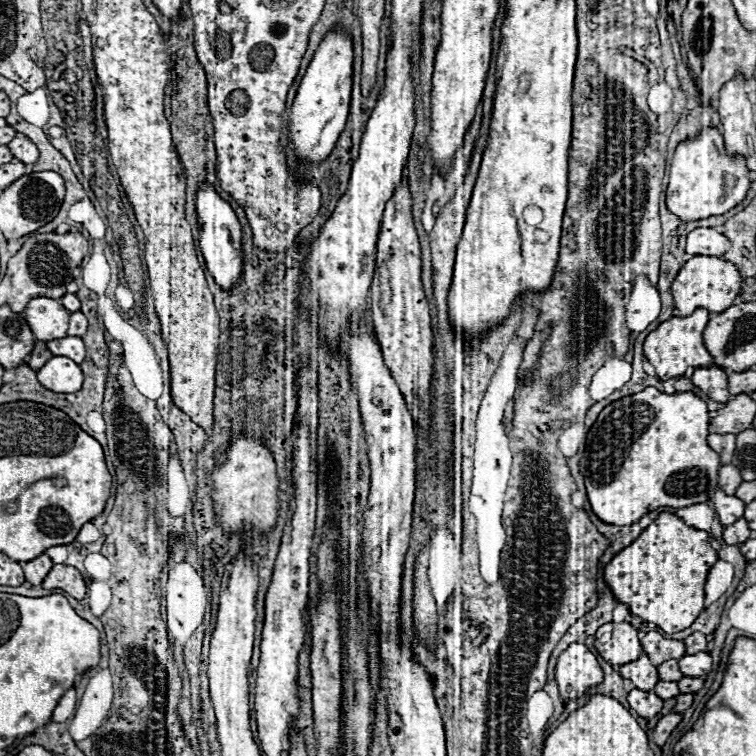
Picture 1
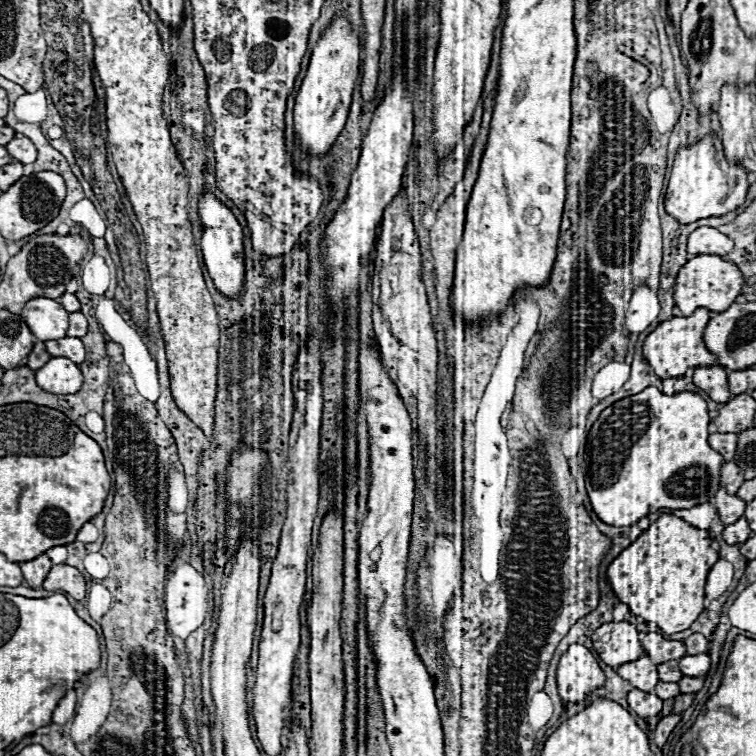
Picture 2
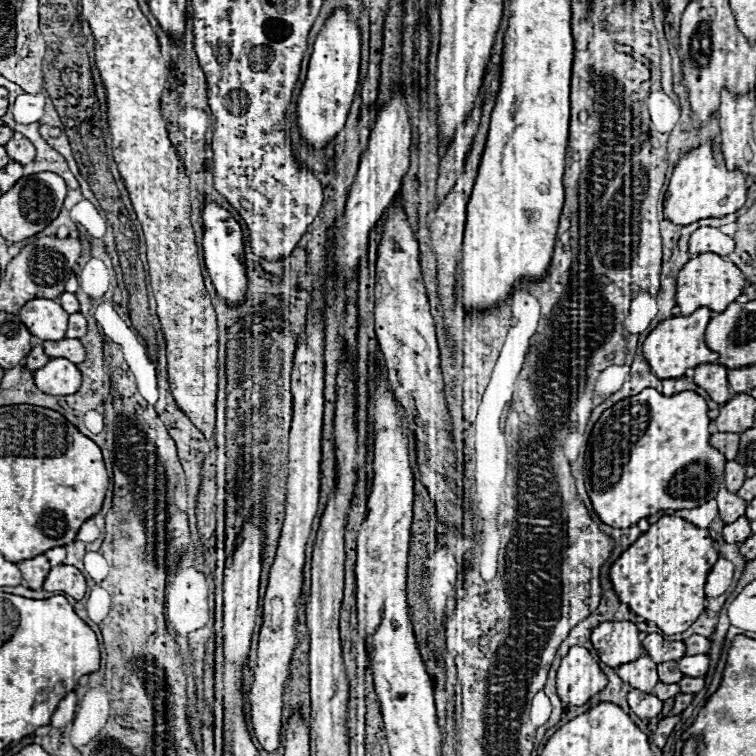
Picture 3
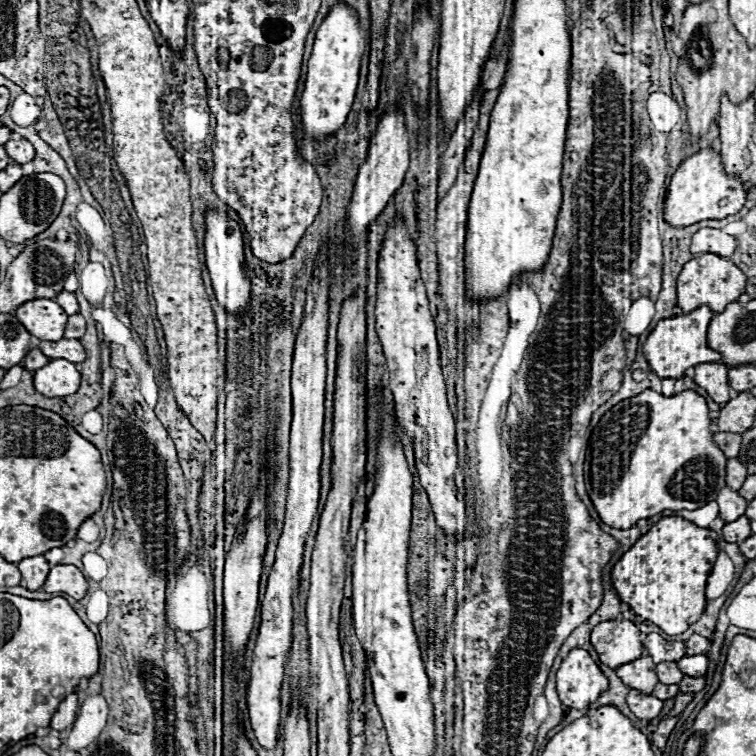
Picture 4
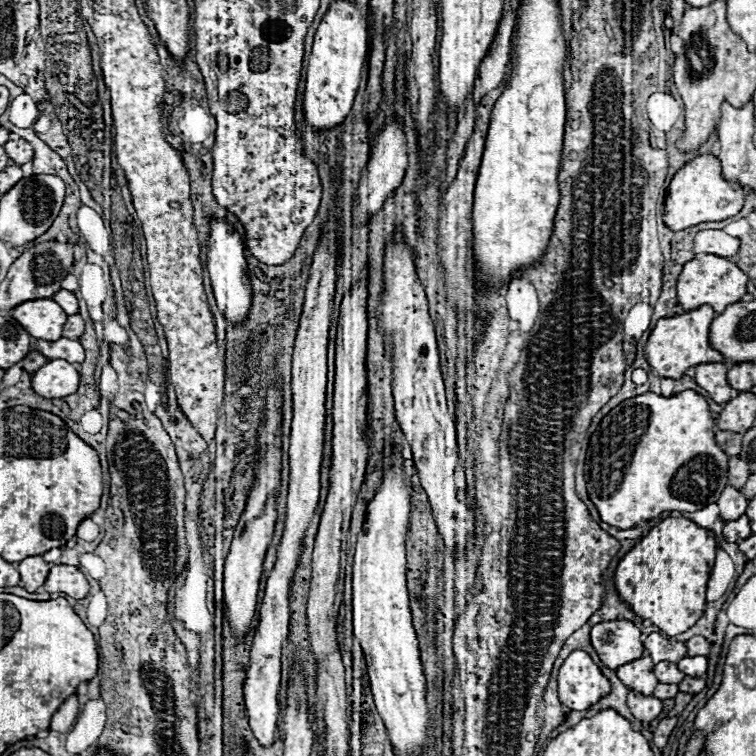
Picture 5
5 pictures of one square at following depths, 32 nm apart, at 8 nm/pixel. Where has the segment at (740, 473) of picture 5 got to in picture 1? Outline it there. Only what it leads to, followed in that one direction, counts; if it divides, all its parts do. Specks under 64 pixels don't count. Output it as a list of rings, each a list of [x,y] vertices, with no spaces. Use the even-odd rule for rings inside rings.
[[[726,464],[720,468],[718,472],[718,488],[728,492],[728,496],[732,496],[738,488],[738,484],[742,482],[742,476],[740,476],[740,470],[732,464]]]

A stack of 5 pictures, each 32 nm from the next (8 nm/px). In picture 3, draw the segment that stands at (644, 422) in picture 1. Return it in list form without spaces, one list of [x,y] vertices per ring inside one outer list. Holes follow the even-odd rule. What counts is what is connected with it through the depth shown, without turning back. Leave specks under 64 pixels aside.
[[[646,388],[640,394],[624,398],[620,402],[616,402],[612,408],[604,410],[602,416],[598,418],[598,422],[594,424],[592,432],[590,432],[590,440],[588,440],[588,482],[586,482],[588,496],[592,500],[594,512],[600,516],[600,520],[604,524],[608,524],[608,526],[614,526],[614,528],[630,528],[640,518],[648,518],[650,514],[656,514],[656,512],[666,510],[666,508],[670,508],[670,510],[684,510],[684,508],[688,508],[690,510],[690,508],[698,508],[698,506],[706,504],[710,494],[716,494],[724,486],[722,484],[722,472],[724,472],[724,464],[726,464],[724,454],[720,454],[716,448],[710,446],[708,424],[710,424],[710,418],[708,418],[706,400],[702,396],[698,396],[696,392],[690,392],[690,390],[678,392],[678,394],[672,394],[672,396],[664,396],[656,388]]]

